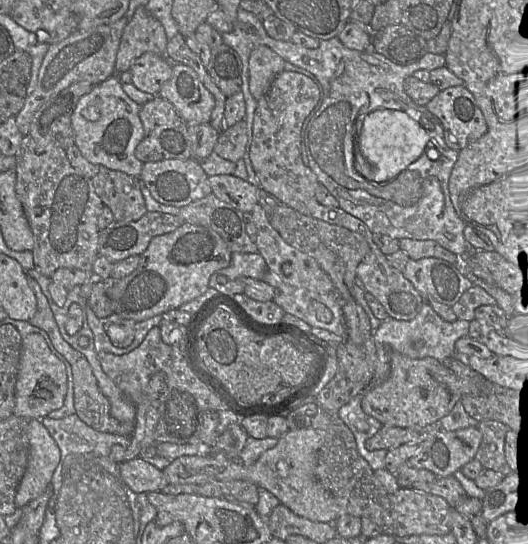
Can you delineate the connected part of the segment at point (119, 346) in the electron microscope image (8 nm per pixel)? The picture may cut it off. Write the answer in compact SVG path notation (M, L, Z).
M88 305L86 315L93 333L96 352L116 355L127 354L136 349L148 332L153 327L160 326L163 320L161 315L140 322L124 319L117 314L98 318Z

